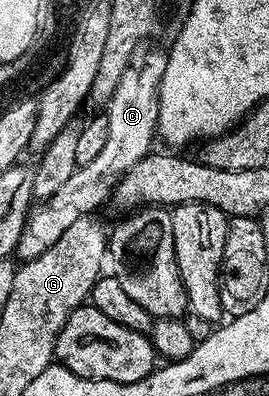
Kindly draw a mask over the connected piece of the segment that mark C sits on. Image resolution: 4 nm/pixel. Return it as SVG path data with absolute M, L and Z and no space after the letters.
M161 50L138 51L127 64L124 74L117 82L110 102L105 106L105 115L109 122L108 140L88 165L75 168L73 175L65 181L65 186L57 190L47 200L39 200L27 213L27 221L21 230L17 249L20 261L26 262L45 254L77 218L92 215L97 208L110 201L121 177L145 155L150 153L151 142L155 140L159 113L159 86L167 65L167 55Z

